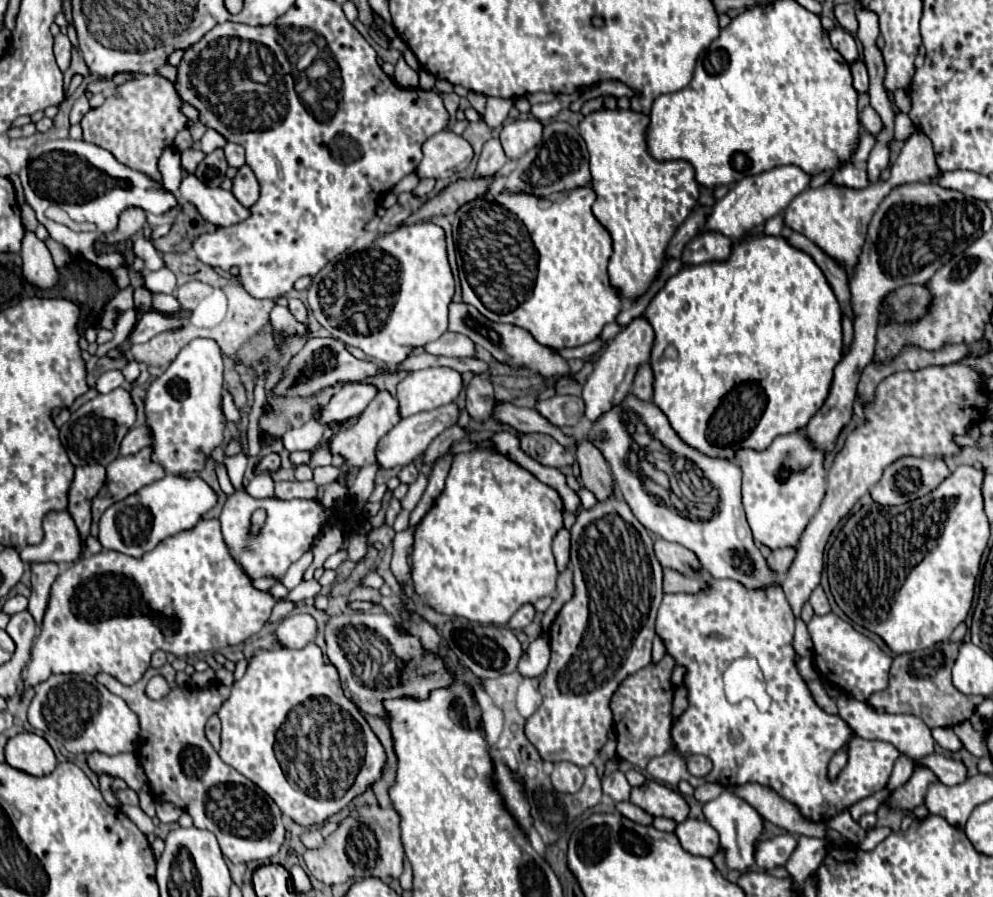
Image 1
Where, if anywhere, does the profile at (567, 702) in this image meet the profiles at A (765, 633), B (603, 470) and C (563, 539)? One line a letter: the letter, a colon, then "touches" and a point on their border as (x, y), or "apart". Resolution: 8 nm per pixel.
A: touches (657, 613)
B: touches (608, 494)
C: touches (570, 547)

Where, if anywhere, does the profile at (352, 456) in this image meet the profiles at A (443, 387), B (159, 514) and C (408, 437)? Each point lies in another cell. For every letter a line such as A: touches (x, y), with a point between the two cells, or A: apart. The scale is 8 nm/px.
A: touches (397, 406)
B: apart
C: touches (383, 436)

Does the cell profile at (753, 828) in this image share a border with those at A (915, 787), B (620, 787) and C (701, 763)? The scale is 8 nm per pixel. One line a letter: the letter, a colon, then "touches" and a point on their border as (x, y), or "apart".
A: apart
B: apart
C: apart

